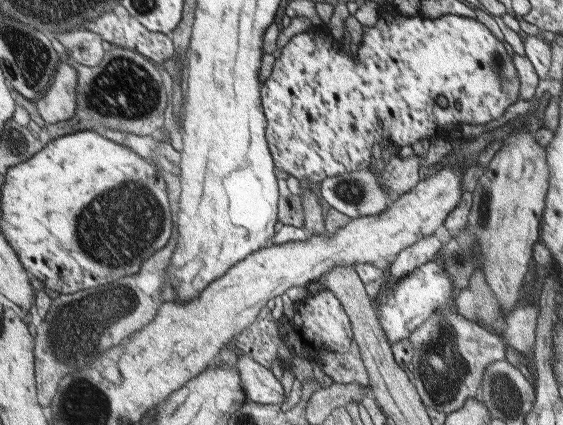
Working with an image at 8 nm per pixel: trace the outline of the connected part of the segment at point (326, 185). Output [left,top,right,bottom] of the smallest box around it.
[320,165,396,220]

